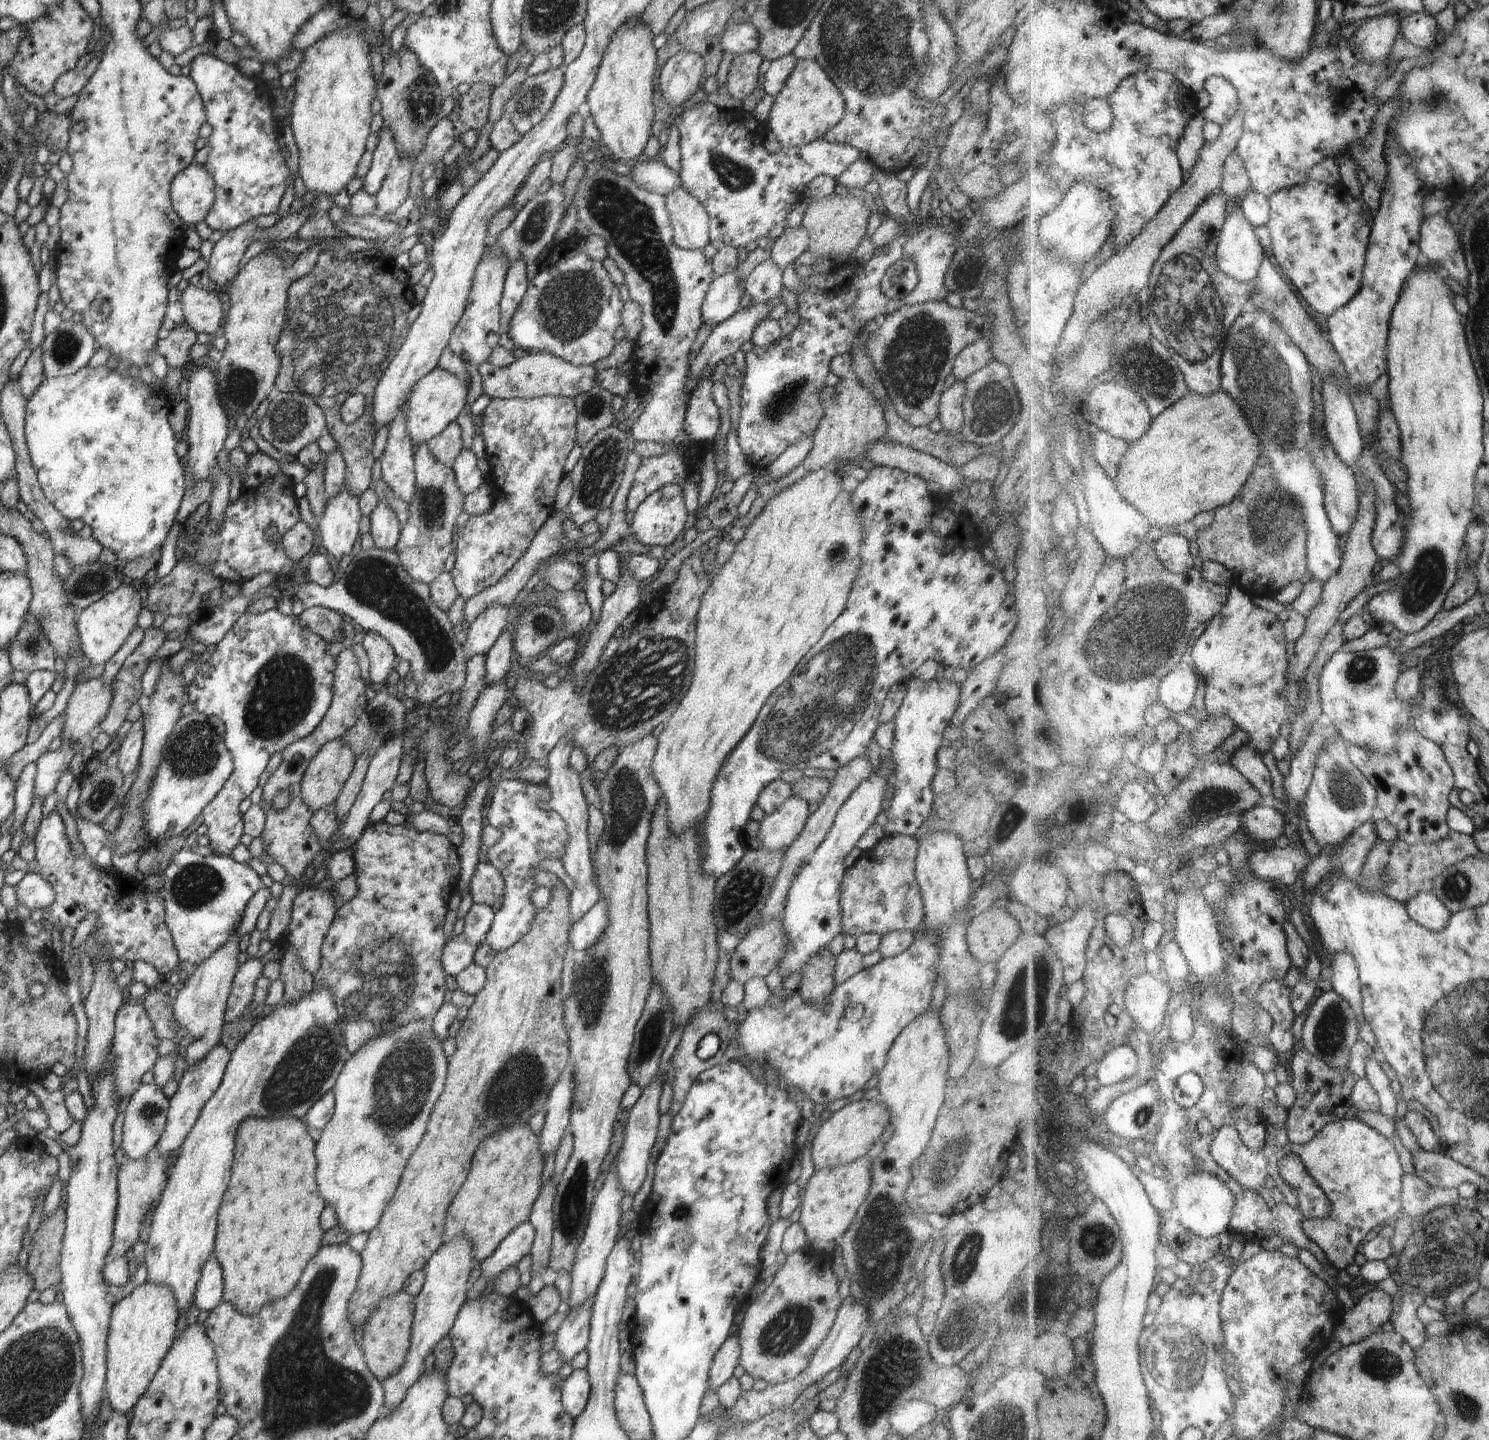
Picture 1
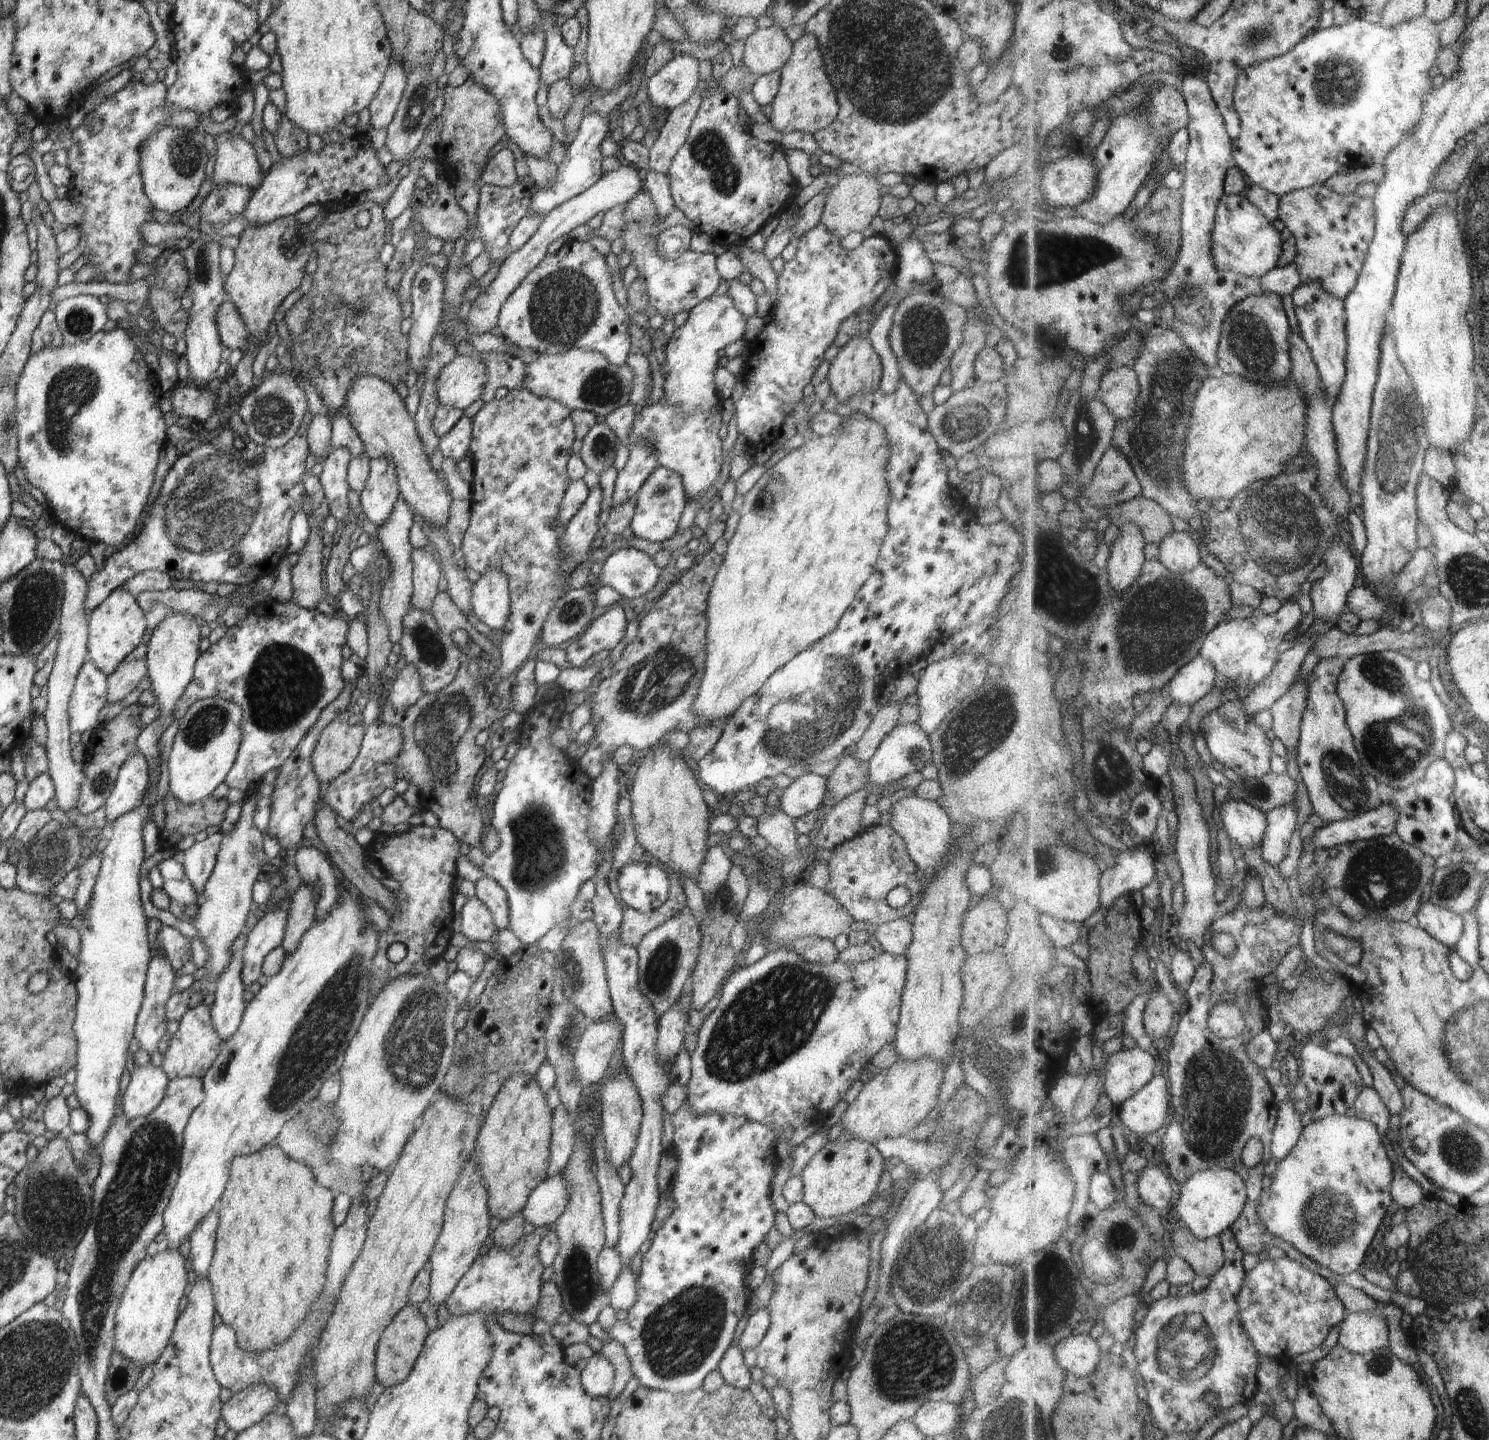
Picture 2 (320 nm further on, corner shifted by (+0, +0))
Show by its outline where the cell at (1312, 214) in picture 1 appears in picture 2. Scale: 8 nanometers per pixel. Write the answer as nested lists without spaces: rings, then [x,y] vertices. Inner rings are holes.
[[[1328,184],[1300,189],[1281,197],[1281,220],[1297,240],[1298,254],[1294,262],[1299,266],[1304,283],[1320,282],[1335,297],[1346,300],[1358,286],[1360,275],[1366,266],[1371,244],[1375,242],[1379,214],[1373,197],[1352,193],[1344,196],[1332,190]]]

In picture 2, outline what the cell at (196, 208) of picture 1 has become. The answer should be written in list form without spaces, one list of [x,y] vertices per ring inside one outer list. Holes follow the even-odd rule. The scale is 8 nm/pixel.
[[[166,125],[151,132],[139,152],[139,169],[144,194],[154,208],[172,214],[188,207],[205,181],[206,162],[210,153],[204,147],[204,132]]]

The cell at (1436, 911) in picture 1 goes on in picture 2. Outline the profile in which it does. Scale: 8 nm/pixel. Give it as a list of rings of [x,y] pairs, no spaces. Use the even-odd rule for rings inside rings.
[[[1427,899],[1417,916],[1422,928],[1444,944],[1456,948],[1466,930],[1465,918],[1452,909],[1435,905]]]

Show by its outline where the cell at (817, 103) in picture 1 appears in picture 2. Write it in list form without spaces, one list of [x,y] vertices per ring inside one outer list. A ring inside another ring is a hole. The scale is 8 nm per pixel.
[[[804,33],[793,42],[788,62],[779,70],[781,79],[776,98],[772,101],[772,126],[780,132],[806,131],[814,134],[827,127],[839,111],[837,96],[825,71],[819,42],[812,33]]]

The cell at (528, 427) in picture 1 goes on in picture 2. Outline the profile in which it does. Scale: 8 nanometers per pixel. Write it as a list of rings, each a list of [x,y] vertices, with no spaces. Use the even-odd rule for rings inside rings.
[[[509,389],[507,395],[484,403],[473,419],[469,456],[474,472],[471,480],[471,515],[462,537],[462,548],[470,570],[482,574],[487,564],[507,576],[511,612],[503,626],[499,650],[500,667],[491,680],[497,686],[500,678],[512,678],[522,663],[534,654],[540,634],[556,601],[565,592],[573,564],[563,555],[564,529],[559,521],[560,503],[569,485],[567,462],[575,440],[571,410],[557,400],[533,395],[528,389]]]

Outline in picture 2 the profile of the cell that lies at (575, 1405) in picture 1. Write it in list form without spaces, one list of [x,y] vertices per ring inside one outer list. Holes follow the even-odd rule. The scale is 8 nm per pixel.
[[[593,1354],[581,1370],[584,1390],[593,1397],[606,1397],[613,1385],[614,1372],[614,1367],[605,1356]]]

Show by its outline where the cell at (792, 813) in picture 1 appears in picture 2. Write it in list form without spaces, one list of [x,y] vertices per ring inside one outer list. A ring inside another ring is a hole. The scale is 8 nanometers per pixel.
[[[806,770],[780,794],[780,809],[793,819],[818,809],[824,804],[826,783],[825,777]]]

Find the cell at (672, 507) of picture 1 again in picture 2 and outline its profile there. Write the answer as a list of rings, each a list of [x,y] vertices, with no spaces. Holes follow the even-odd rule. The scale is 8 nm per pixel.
[[[658,465],[644,481],[644,484],[641,484],[635,499],[635,513],[630,528],[636,537],[644,538],[648,542],[664,543],[677,533],[680,515],[688,501],[679,474],[676,474],[672,469]]]

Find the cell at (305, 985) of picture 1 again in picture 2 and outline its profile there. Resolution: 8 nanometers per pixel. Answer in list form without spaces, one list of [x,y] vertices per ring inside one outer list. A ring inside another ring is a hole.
[[[303,882],[292,894],[281,944],[287,955],[297,949],[301,936],[314,924],[318,893],[315,886]]]

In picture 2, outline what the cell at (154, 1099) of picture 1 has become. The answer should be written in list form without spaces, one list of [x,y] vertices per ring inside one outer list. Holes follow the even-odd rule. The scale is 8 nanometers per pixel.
[[[152,1063],[135,1065],[125,1095],[122,1096],[122,1112],[129,1119],[148,1116],[164,1098],[168,1083],[169,1078],[160,1066]]]

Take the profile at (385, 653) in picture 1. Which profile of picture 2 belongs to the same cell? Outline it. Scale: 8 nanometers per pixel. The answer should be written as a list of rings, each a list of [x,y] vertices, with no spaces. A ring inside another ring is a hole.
[[[400,495],[394,503],[389,519],[384,521],[377,527],[377,538],[383,546],[383,551],[389,560],[389,575],[383,582],[381,597],[379,600],[379,611],[386,619],[389,626],[389,637],[393,643],[399,643],[403,635],[403,618],[411,609],[411,596],[413,593],[413,562],[411,552],[413,547],[409,541],[409,532],[411,526],[416,522],[415,516],[405,501],[405,498]]]

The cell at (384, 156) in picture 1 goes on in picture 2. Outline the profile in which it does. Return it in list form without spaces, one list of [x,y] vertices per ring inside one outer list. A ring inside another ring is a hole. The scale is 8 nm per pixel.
[[[392,60],[386,69],[384,78],[368,105],[372,128],[385,129],[393,121],[406,86],[407,73],[400,61],[394,63]]]

